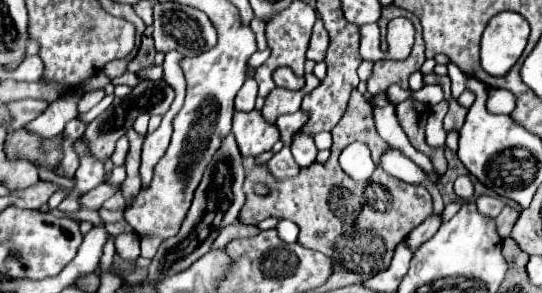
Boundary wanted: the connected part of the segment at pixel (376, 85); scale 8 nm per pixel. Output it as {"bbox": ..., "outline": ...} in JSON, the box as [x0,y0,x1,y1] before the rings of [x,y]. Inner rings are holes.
{"bbox":[368,17,426,93],"outline":[[[414,17],[412,25],[416,27],[416,41],[414,41],[412,53],[408,55],[408,59],[402,61],[390,59],[376,61],[372,77],[368,79],[368,91],[370,93],[378,93],[382,89],[388,89],[390,85],[400,85],[400,87],[408,89],[408,77],[414,71],[418,71],[422,67],[422,63],[426,61],[422,29],[420,29],[420,23],[418,23],[418,17]]]}

